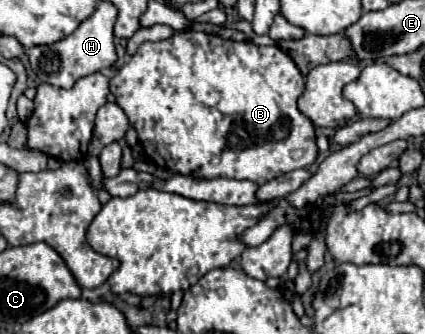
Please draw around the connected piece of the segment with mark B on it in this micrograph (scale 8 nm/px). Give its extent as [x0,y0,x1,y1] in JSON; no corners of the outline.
[111,30,315,184]

